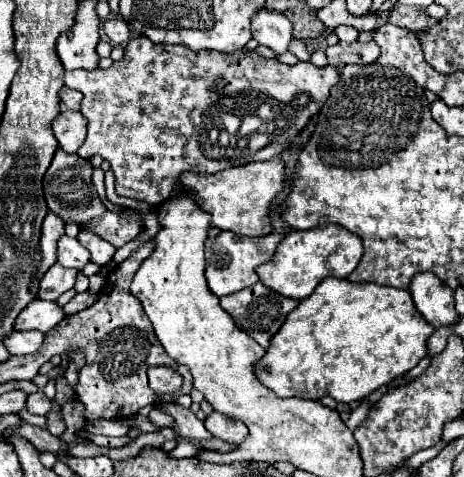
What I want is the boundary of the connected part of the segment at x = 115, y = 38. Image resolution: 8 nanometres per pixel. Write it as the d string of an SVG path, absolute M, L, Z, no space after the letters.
M119 17L117 19L107 19L103 23L103 31L105 31L105 35L109 37L109 41L113 45L125 45L129 41L129 37L131 37L131 31L129 31L127 23L123 19L119 19Z

